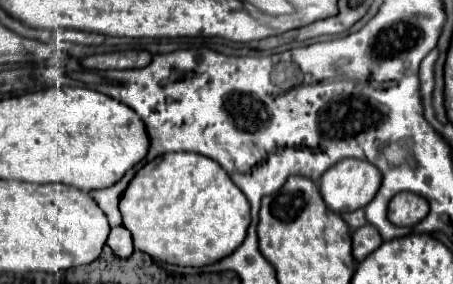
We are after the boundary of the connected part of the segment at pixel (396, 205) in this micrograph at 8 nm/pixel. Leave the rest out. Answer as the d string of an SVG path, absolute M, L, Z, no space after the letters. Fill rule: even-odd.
M401 192L389 202L387 218L395 226L415 226L427 216L427 212L429 204L425 198L411 192Z

